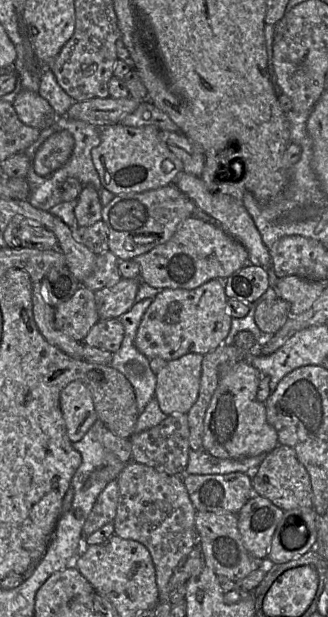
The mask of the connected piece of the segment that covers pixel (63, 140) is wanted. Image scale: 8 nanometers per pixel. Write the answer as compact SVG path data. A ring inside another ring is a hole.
M67 130L50 135L35 155L36 173L40 176L49 176L61 168L69 160L74 144L74 138Z

